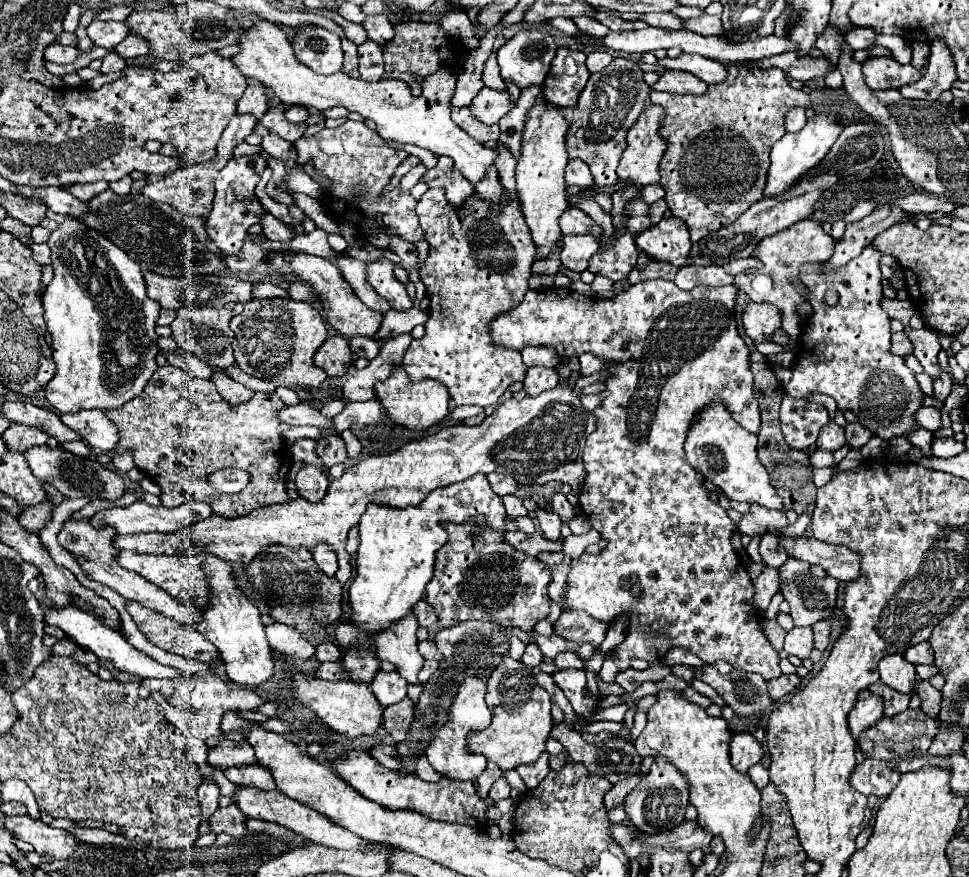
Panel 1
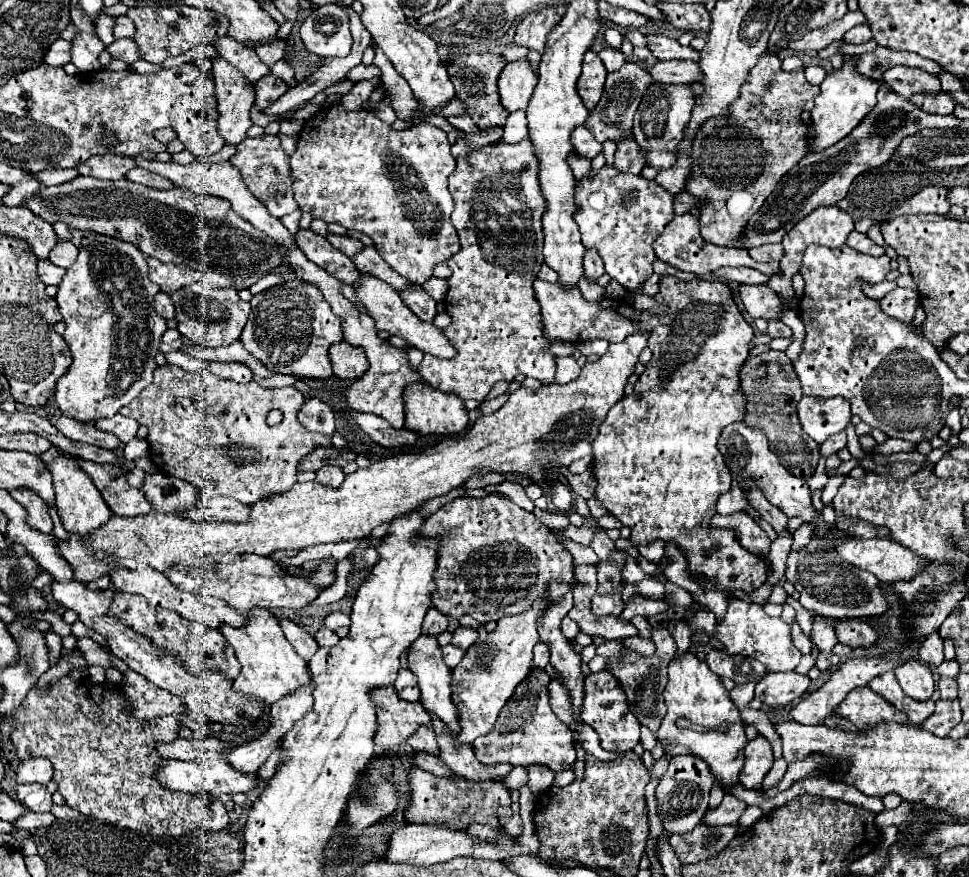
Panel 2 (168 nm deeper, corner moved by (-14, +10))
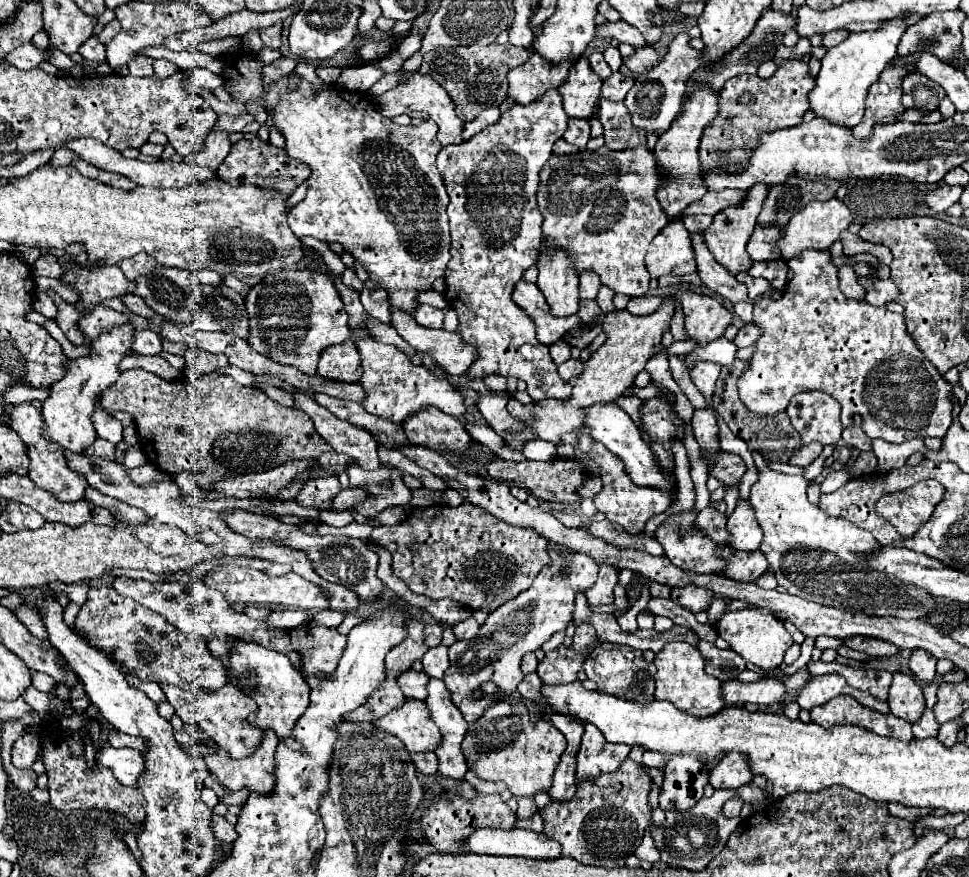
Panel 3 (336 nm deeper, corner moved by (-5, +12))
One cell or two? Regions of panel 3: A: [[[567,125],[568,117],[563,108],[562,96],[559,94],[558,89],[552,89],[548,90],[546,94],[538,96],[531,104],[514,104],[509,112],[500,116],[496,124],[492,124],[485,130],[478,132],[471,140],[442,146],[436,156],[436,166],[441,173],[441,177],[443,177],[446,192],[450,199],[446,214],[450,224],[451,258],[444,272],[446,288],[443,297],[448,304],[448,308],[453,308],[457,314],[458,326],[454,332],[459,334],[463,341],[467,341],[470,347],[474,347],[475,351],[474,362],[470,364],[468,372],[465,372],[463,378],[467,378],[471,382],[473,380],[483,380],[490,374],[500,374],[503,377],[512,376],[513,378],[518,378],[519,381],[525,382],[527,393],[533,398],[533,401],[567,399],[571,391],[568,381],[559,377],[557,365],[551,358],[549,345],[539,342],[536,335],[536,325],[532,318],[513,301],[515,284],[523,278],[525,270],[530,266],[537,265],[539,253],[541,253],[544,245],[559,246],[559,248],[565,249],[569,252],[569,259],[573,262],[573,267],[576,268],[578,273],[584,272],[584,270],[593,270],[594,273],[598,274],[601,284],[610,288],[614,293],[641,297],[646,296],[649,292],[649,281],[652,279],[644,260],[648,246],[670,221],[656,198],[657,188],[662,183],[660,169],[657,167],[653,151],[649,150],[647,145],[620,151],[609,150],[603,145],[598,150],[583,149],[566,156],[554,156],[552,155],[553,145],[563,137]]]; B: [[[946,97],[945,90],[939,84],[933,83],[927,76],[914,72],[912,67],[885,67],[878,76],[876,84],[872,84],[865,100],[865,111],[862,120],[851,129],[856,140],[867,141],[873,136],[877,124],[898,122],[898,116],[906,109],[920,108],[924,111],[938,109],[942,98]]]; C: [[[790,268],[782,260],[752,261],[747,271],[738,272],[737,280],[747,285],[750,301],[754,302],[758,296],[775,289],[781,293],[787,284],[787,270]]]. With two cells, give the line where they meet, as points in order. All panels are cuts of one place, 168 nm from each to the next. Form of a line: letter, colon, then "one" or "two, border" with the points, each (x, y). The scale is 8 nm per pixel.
A: two, border (551, 154), (539, 172), (540, 184), (536, 192), (536, 203), (543, 219), (544, 244)
B: two, border (913, 71), (907, 73), (900, 80), (899, 84), (901, 102), (906, 108)
C: two, border (745, 271), (754, 277), (759, 276), (766, 279), (772, 288)

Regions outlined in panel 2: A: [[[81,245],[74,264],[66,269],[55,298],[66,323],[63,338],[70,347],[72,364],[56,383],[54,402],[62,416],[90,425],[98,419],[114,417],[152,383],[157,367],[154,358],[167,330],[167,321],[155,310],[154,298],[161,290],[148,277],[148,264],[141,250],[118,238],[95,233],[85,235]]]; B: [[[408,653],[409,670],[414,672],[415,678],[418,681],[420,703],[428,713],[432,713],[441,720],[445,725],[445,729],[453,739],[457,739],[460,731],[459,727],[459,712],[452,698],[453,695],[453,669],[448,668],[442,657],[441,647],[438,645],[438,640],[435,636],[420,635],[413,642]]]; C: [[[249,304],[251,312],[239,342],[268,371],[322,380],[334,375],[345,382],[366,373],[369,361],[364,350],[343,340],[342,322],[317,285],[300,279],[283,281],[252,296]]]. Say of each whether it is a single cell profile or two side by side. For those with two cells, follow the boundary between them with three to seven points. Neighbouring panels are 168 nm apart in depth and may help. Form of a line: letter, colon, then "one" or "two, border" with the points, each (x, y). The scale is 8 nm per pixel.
A: one
B: one
C: two, border (342, 340), (335, 342), (328, 349), (333, 374)

